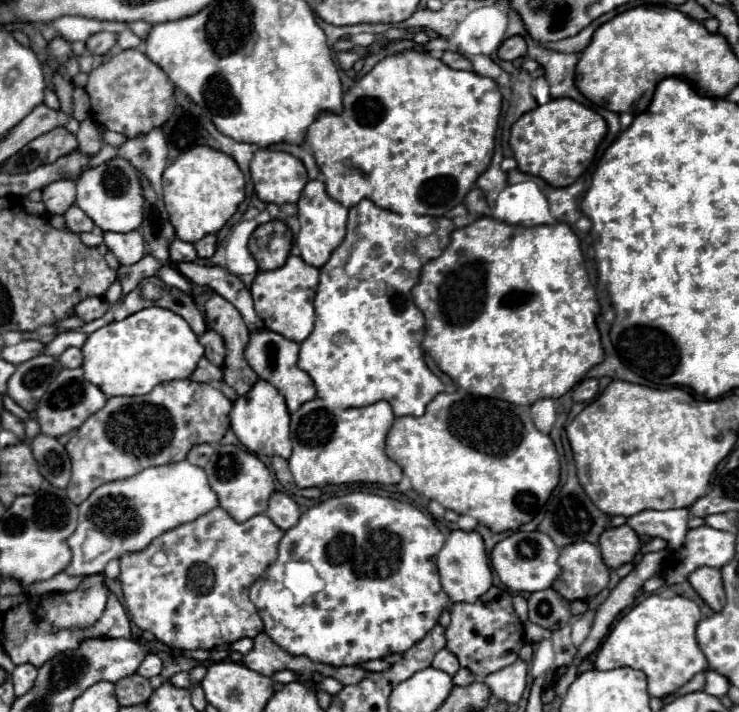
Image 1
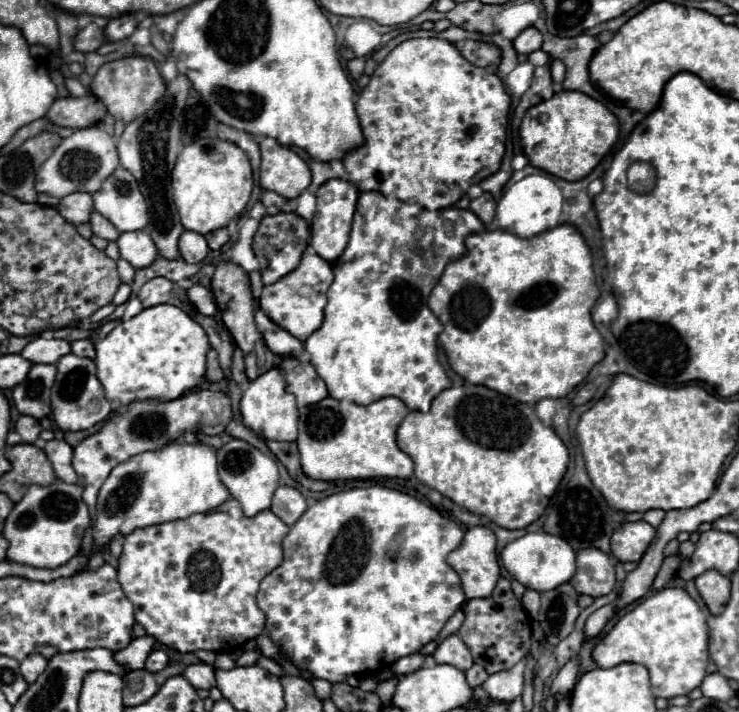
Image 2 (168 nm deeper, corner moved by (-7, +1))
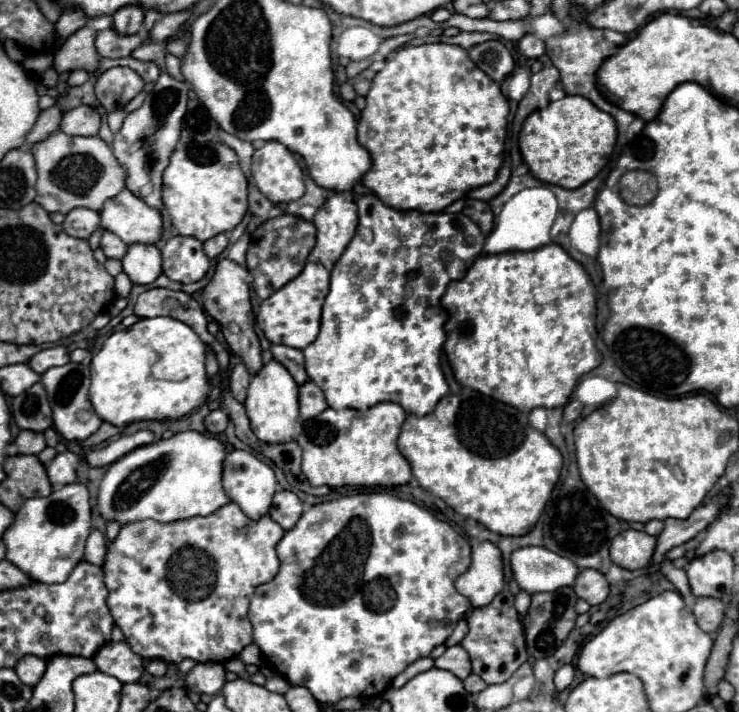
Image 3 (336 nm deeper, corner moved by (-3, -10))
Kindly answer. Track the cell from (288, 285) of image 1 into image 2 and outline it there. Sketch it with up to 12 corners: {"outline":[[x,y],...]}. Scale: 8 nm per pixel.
{"outline":[[305,252],[259,308],[301,342],[323,322],[333,270]]}

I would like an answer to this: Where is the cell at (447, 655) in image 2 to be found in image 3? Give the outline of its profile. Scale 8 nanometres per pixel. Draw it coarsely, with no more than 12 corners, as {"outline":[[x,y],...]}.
{"outline":[[461,645],[447,647],[435,667],[459,679],[471,673],[469,655]]}

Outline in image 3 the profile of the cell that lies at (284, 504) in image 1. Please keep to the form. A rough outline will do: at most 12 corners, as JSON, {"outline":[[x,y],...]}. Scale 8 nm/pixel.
{"outline":[[293,491],[273,497],[269,517],[285,531],[295,527],[303,503]]}

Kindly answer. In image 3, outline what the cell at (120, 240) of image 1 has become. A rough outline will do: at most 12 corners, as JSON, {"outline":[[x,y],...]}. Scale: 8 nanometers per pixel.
{"outline":[[129,245],[121,259],[133,283],[153,283],[161,275],[155,245]]}

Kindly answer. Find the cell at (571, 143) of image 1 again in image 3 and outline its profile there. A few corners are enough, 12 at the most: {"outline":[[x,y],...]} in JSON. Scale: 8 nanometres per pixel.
{"outline":[[579,95],[519,133],[531,175],[563,189],[607,165],[615,119]]}

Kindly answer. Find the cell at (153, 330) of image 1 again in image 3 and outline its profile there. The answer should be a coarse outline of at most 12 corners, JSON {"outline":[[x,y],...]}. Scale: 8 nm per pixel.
{"outline":[[173,317],[115,331],[89,365],[113,425],[187,415],[205,349]]}

